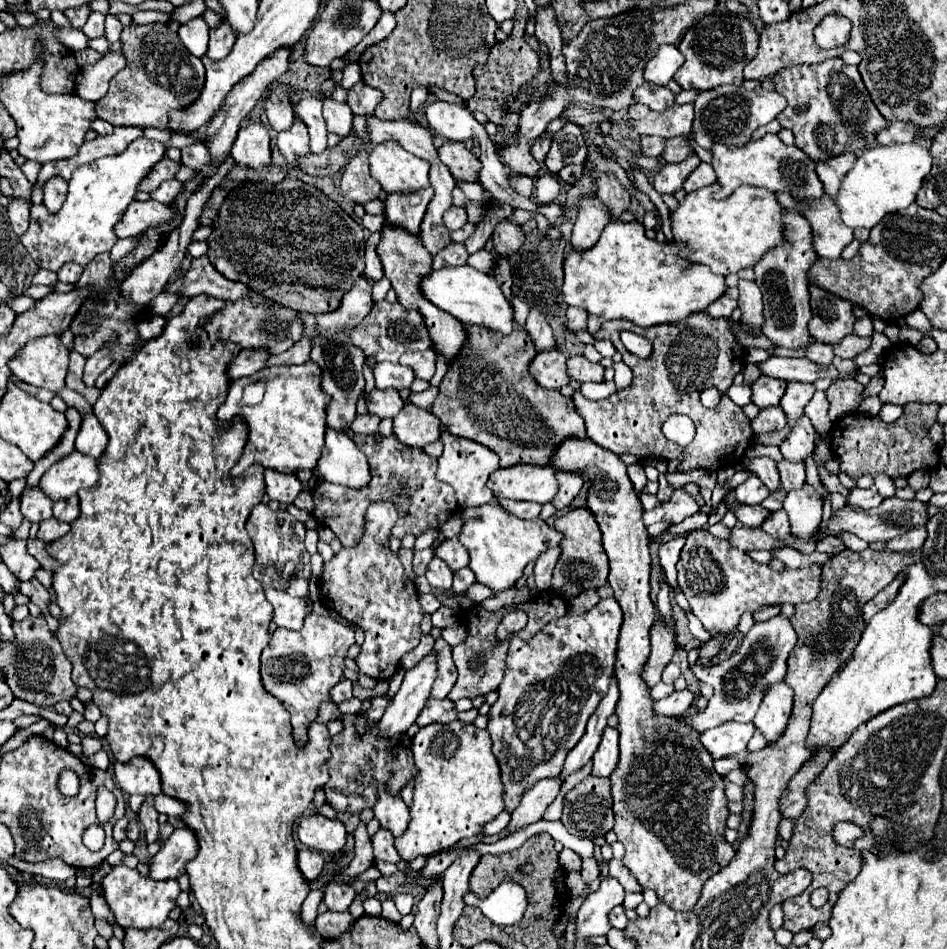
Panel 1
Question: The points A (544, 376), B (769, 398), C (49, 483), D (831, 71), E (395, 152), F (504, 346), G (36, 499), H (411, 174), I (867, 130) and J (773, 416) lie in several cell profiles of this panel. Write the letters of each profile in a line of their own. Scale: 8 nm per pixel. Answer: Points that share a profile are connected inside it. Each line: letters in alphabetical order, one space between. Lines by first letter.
A
B
C
D I
E H
F
G
J

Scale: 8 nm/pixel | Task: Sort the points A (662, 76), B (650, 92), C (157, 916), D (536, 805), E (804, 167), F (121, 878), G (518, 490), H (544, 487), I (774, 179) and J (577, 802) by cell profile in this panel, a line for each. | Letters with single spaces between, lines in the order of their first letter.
A
B
C F
D
E I
G H
J

